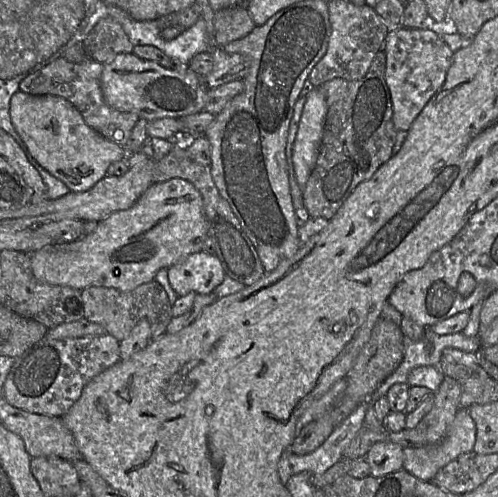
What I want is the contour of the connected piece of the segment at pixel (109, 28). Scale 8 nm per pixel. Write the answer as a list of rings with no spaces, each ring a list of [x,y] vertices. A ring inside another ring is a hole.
[[[113,17],[101,19],[82,41],[91,60],[105,64],[120,53],[132,53],[134,45],[129,41],[121,25]]]

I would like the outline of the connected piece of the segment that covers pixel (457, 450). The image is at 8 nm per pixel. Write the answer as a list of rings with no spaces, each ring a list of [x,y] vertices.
[[[460,408],[446,437],[435,444],[404,448],[403,469],[423,481],[433,481],[436,474],[461,454],[472,452],[476,439],[476,426],[469,409]]]

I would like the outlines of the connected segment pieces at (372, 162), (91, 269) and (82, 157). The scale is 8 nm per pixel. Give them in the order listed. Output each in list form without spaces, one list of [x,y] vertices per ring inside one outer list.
[[[380,50],[376,53],[367,73],[363,78],[359,80],[345,80],[343,78],[334,78],[330,81],[323,83],[322,85],[320,85],[320,87],[315,87],[315,88],[319,88],[323,93],[323,95],[325,96],[325,100],[327,104],[327,114],[326,114],[324,130],[323,130],[321,143],[319,146],[316,164],[303,188],[304,207],[307,209],[310,217],[323,217],[327,220],[330,220],[337,212],[337,210],[342,206],[343,202],[350,196],[353,190],[357,187],[357,185],[369,179],[371,176],[373,176],[375,171],[392,157],[393,147],[396,142],[398,130],[396,129],[393,122],[392,99],[391,99],[389,88],[385,81],[385,70],[386,70],[386,55],[382,50]]]
[[[171,178],[152,183],[130,208],[114,212],[99,221],[91,233],[72,242],[46,245],[30,254],[31,268],[38,280],[51,285],[69,286],[78,290],[101,286],[130,291],[152,281],[161,268],[169,268],[188,255],[202,251],[206,236],[208,220],[200,192],[188,180]]]
[[[15,92],[10,99],[9,114],[16,132],[35,161],[52,176],[63,182],[71,192],[84,192],[106,176],[110,164],[126,159],[124,147],[108,140],[88,126],[80,112],[67,100],[56,95],[32,95]]]

